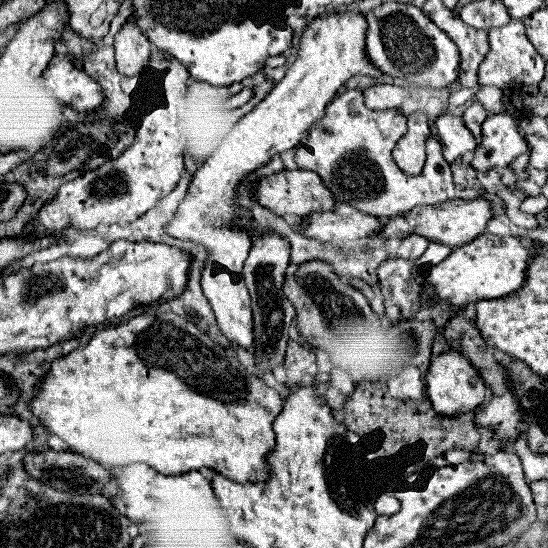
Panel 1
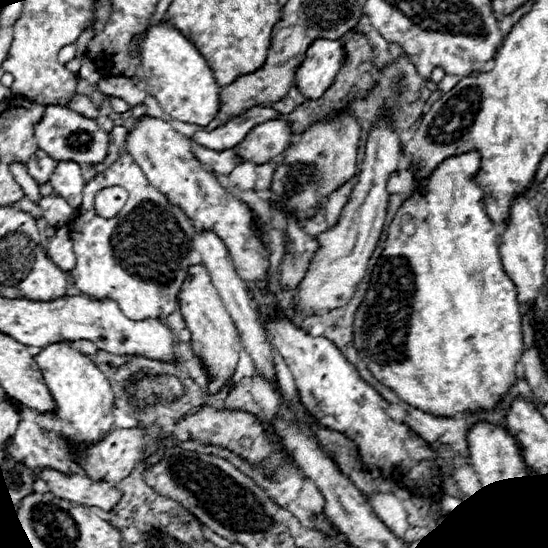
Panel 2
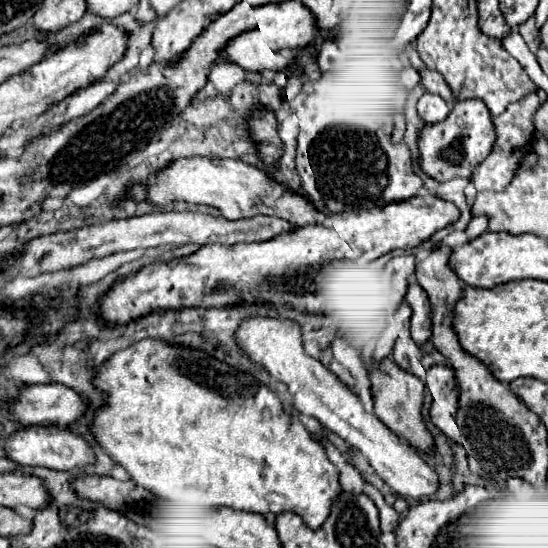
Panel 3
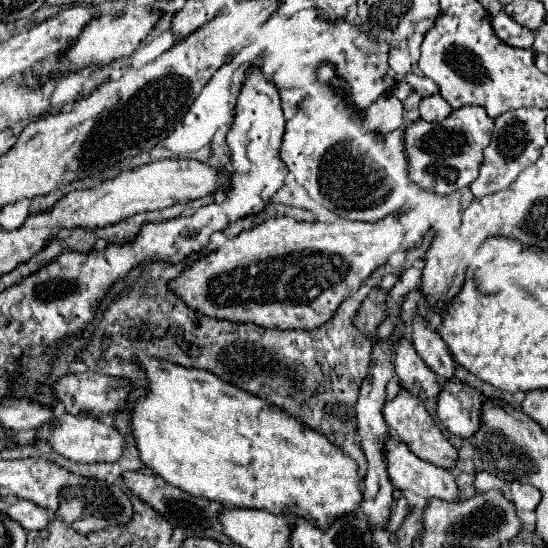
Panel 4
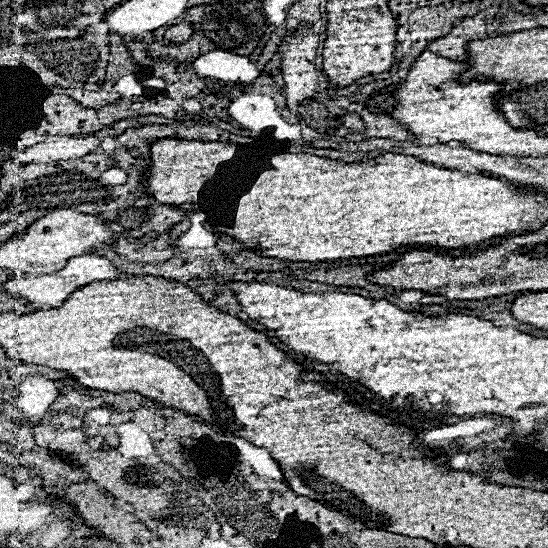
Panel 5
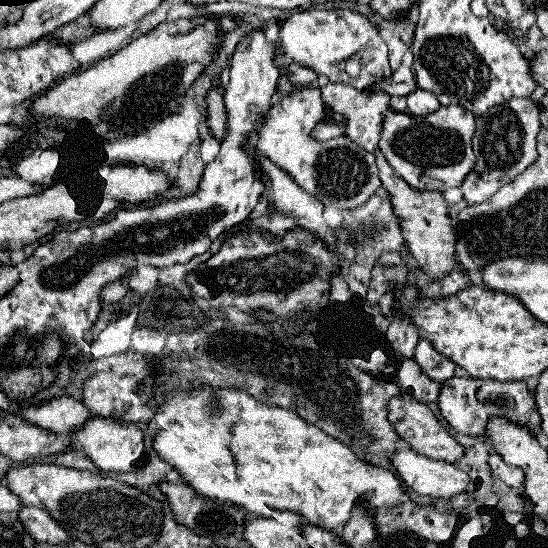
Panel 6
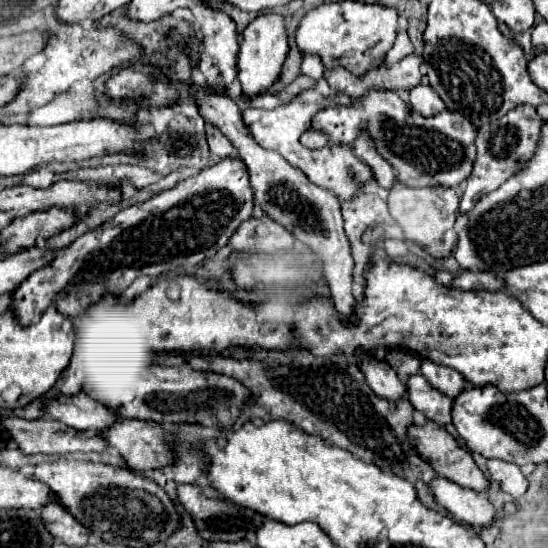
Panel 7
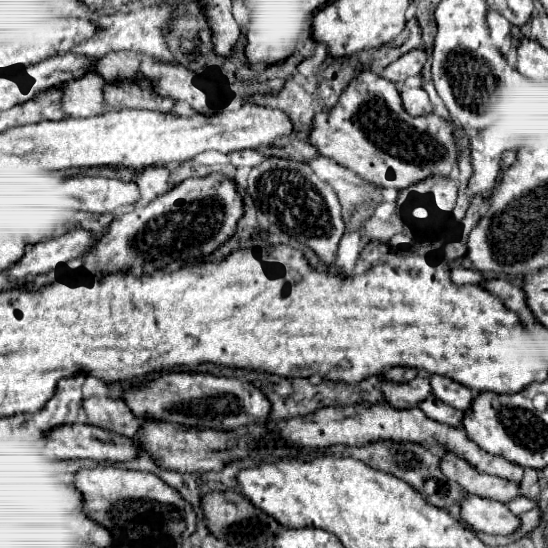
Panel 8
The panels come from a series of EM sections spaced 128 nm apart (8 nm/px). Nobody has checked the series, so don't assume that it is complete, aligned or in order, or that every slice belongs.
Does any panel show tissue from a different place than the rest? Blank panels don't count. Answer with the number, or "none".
5

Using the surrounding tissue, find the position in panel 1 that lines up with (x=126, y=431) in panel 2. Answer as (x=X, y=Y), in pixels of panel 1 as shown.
(x=184, y=76)

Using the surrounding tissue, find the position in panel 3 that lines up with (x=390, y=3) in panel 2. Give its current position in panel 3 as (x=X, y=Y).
(x=477, y=500)

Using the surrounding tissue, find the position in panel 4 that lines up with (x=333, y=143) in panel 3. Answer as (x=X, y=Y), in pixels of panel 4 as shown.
(x=342, y=155)

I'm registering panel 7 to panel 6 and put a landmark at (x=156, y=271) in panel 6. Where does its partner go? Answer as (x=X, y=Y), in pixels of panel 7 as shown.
(x=162, y=274)

